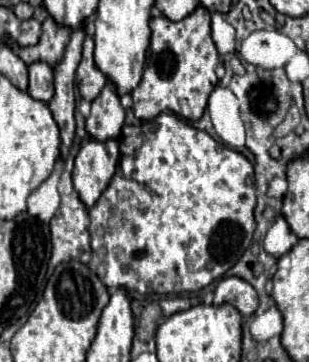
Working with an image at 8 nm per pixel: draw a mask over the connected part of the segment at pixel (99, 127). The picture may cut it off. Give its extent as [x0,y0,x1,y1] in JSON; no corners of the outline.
[86,82,124,140]

